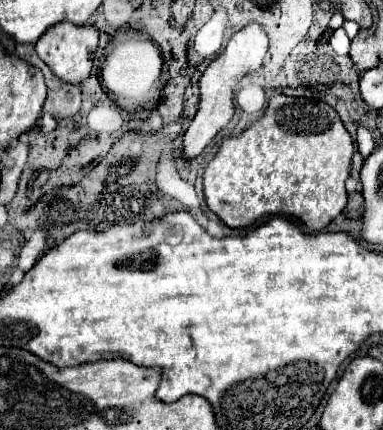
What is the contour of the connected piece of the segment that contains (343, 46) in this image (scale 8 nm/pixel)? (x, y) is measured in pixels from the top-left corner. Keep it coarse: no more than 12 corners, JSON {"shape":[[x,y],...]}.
{"shape":[[342,27],[332,33],[330,45],[338,55],[348,55],[350,39]]}

